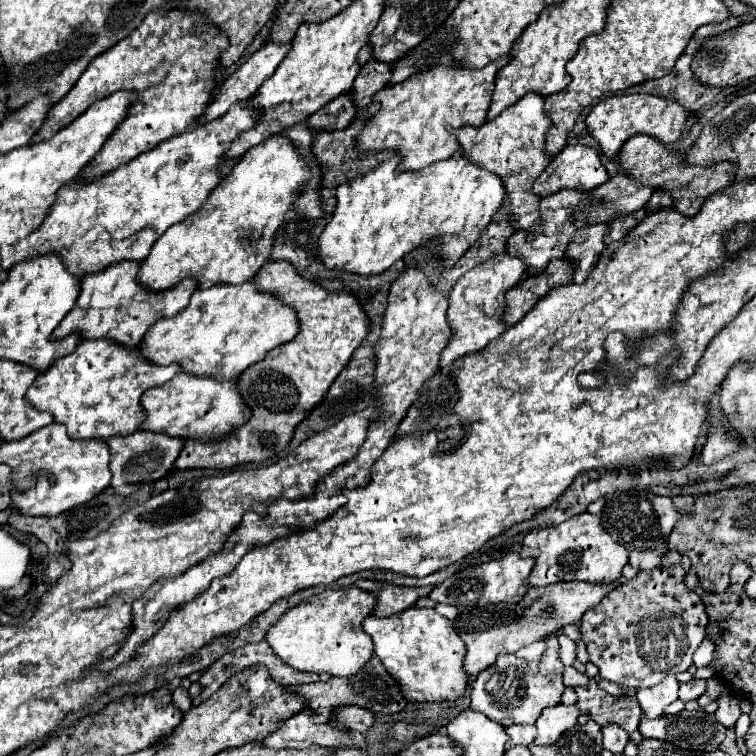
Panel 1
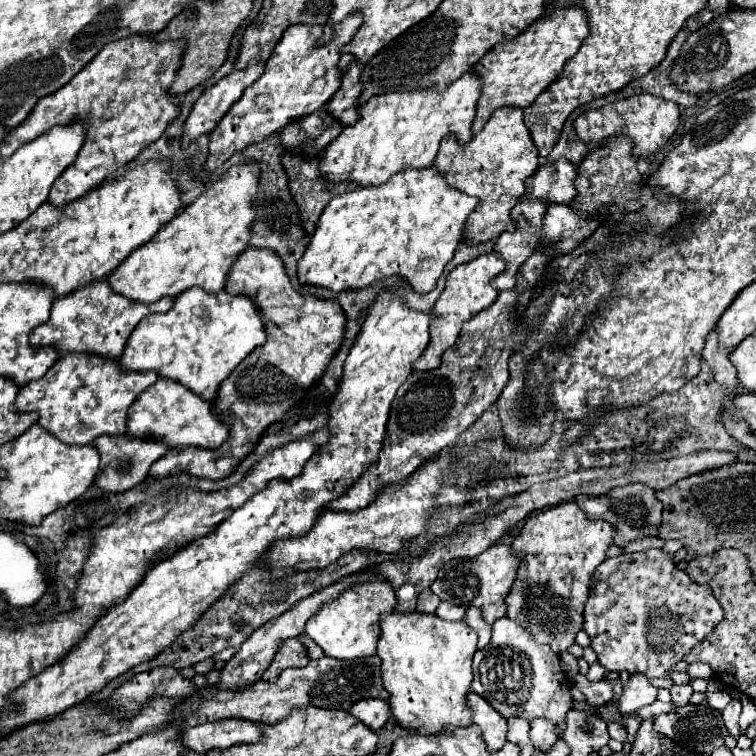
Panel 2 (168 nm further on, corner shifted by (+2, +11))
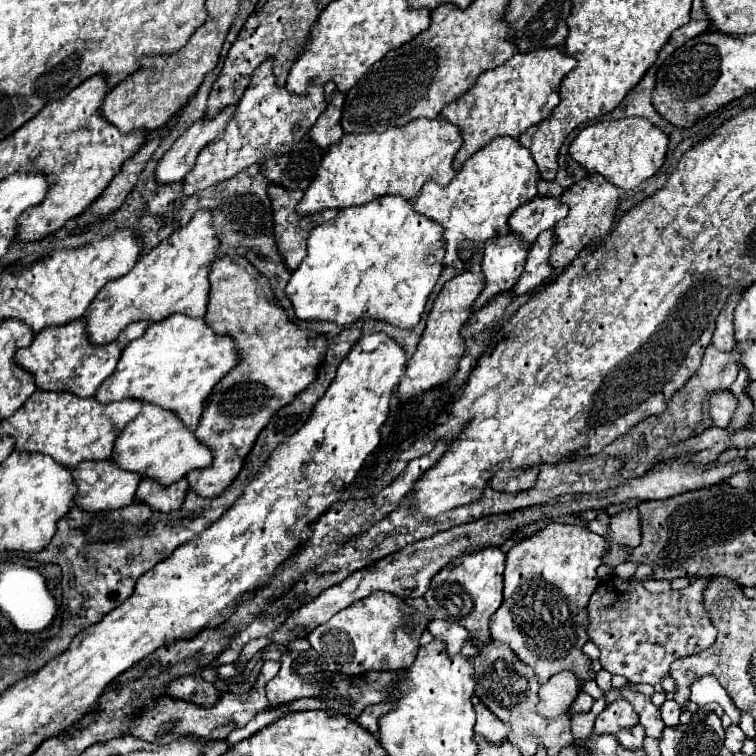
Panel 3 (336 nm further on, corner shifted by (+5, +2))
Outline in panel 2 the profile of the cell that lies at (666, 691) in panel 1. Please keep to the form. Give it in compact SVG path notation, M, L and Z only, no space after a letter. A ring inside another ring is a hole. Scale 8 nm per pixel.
M633 673L631 679L623 685L623 693L615 703L621 715L629 715L645 705L651 705L655 699L657 687L649 685L649 679L643 673Z

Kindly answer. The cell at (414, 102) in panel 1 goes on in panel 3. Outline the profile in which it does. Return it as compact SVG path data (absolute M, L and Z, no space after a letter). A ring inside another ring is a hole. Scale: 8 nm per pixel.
M438 114L432 120L430 118L416 118L404 126L388 128L382 134L378 134L378 132L368 132L368 134L350 132L340 142L336 142L336 146L328 148L328 152L324 154L324 158L320 162L320 168L318 168L314 182L306 188L304 198L300 200L296 210L302 216L310 216L310 214L322 212L326 208L346 208L346 206L368 204L374 198L384 196L384 194L398 194L398 196L412 200L420 194L420 188L426 182L426 178L434 178L442 186L446 186L446 182L450 182L454 178L454 174L456 174L454 158L456 158L460 146L462 146L460 128L454 126L452 122L448 122L442 114Z

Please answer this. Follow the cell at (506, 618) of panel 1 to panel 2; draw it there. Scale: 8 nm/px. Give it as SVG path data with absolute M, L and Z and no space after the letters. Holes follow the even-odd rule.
M469 607L467 615L465 615L465 623L479 635L479 643L477 643L477 649L483 649L487 643L489 643L489 633L491 633L491 627L483 621L481 617L481 611L477 607Z

